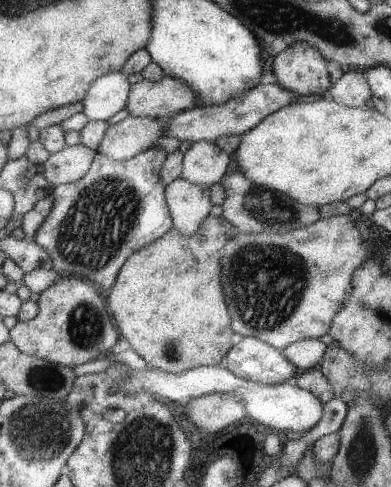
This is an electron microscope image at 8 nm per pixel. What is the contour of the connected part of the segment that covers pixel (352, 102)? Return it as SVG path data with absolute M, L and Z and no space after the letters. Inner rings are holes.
M349 68L341 78L330 86L329 92L334 102L349 107L364 107L371 98L365 70Z

